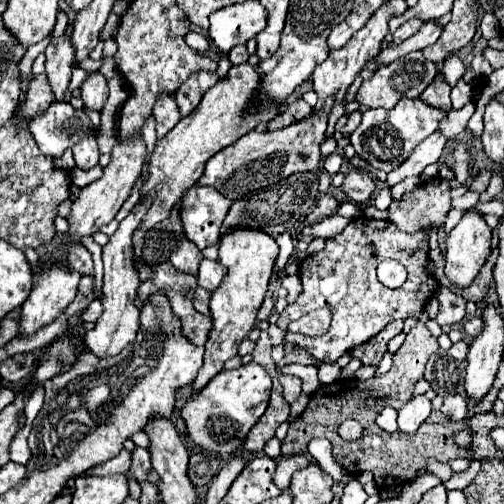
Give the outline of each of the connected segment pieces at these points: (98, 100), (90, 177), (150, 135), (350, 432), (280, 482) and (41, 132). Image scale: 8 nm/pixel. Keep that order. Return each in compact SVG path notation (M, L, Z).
M92 72L80 86L82 100L88 110L102 110L106 98L108 98L108 86L106 78L100 72Z
M100 165L90 168L90 170L82 170L82 168L74 168L71 171L71 182L78 188L84 188L88 186L90 182L98 180L103 175L103 168Z
M148 116L146 118L146 122L144 122L144 128L142 128L142 136L144 136L144 142L146 142L146 148L148 148L148 152L154 148L154 144L156 144L156 120L152 118L152 116Z
M344 420L344 424L338 428L338 434L344 440L358 440L358 436L362 436L362 424L356 420Z
M294 454L294 456L280 456L276 460L276 470L274 470L274 484L280 490L288 490L290 486L290 476L298 470L304 468L310 460L302 454Z
M52 102L46 112L34 116L28 124L38 148L52 158L58 158L66 148L72 148L92 122L84 110L74 110L66 102Z

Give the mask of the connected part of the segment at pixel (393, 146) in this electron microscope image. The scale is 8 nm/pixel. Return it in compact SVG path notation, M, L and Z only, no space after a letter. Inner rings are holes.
M402 98L392 110L366 110L362 114L362 122L360 126L348 136L350 144L354 146L356 154L362 156L366 162L370 162L374 168L390 172L394 170L398 164L402 164L412 150L430 134L436 132L438 124L448 116L446 110L434 108L426 102L422 102L420 98Z

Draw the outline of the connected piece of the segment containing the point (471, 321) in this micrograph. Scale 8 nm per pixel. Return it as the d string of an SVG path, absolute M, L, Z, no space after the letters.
M472 316L464 320L464 330L470 336L478 336L478 332L482 332L482 318L480 316Z

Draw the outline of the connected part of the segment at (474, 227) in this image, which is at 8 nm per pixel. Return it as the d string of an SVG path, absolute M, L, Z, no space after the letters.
M466 210L460 222L452 228L452 232L446 238L446 254L444 254L446 276L460 288L472 284L472 280L476 278L476 272L482 268L490 250L492 250L492 230L484 222L484 216L476 210Z

